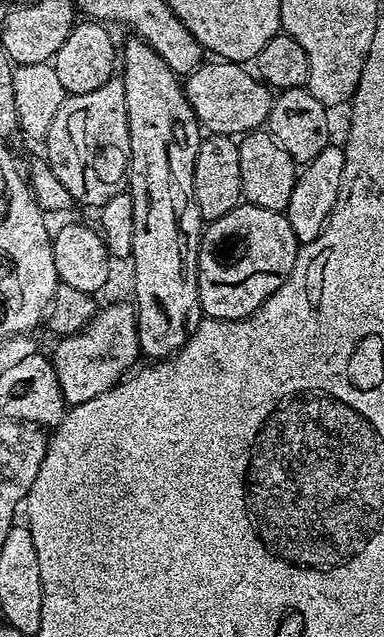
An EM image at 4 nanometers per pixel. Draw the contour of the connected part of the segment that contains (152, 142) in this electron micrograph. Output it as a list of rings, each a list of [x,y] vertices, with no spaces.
[[[131,36],[127,43],[122,43],[121,46],[121,77],[125,84],[125,108],[129,112],[129,148],[131,149],[131,165],[129,167],[129,193],[133,200],[133,248],[131,249],[131,257],[129,259],[130,265],[135,265],[135,298],[133,297],[133,305],[135,307],[135,319],[139,325],[139,349],[144,355],[148,354],[148,359],[162,360],[169,358],[171,355],[177,353],[184,344],[189,340],[189,336],[194,330],[199,327],[199,323],[203,321],[205,315],[201,308],[201,300],[199,299],[199,239],[202,238],[205,229],[205,223],[202,216],[199,214],[197,208],[197,200],[195,199],[195,161],[197,160],[197,152],[199,151],[199,144],[201,141],[201,127],[197,116],[193,112],[193,108],[187,99],[187,92],[184,83],[181,81],[180,75],[173,72],[173,68],[169,68],[169,64],[165,64],[165,60],[161,60],[161,56],[157,56],[157,52],[153,52],[153,48],[149,48],[149,44],[142,41],[142,39]]]

